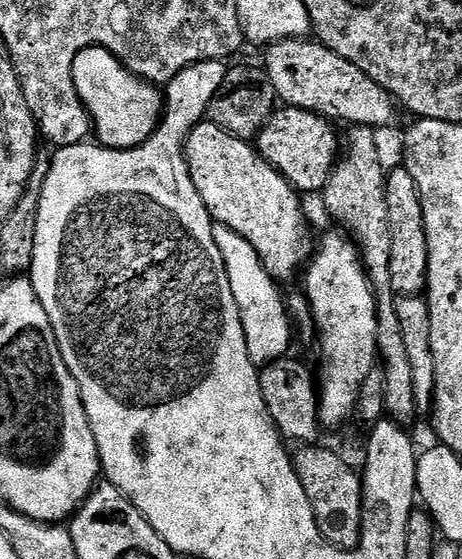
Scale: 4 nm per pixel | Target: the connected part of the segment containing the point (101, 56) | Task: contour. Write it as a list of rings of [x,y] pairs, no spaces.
[[[89,46],[76,56],[72,64],[72,80],[83,106],[90,114],[93,133],[96,138],[98,134],[97,141],[101,145],[111,150],[130,150],[147,142],[157,130],[164,113],[163,91],[155,83],[137,78],[116,55],[108,53],[102,46]]]

